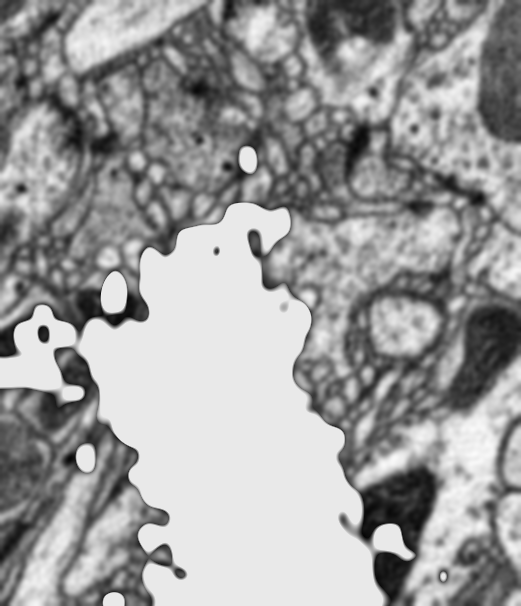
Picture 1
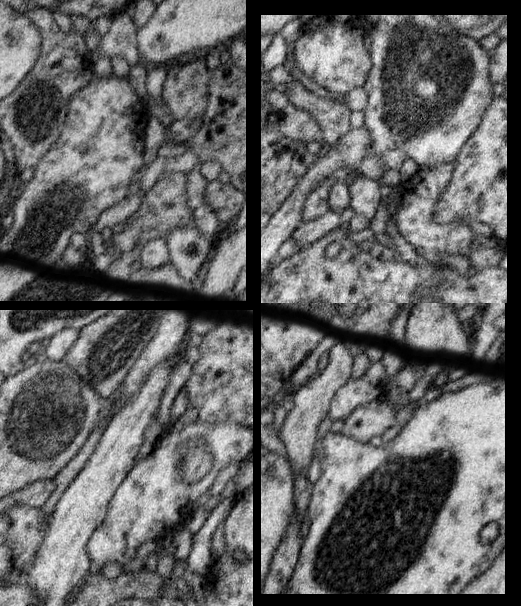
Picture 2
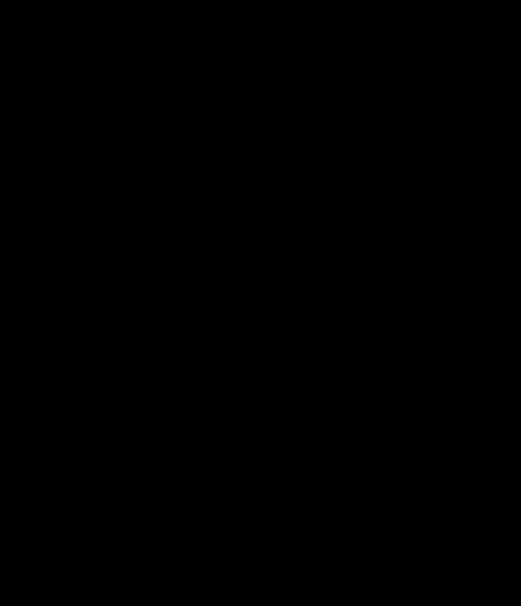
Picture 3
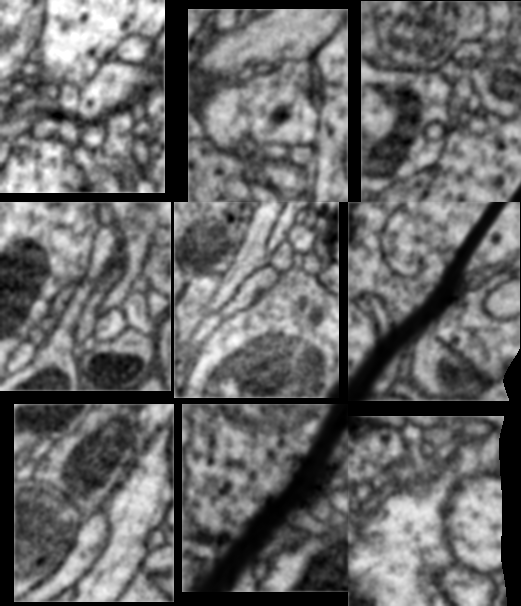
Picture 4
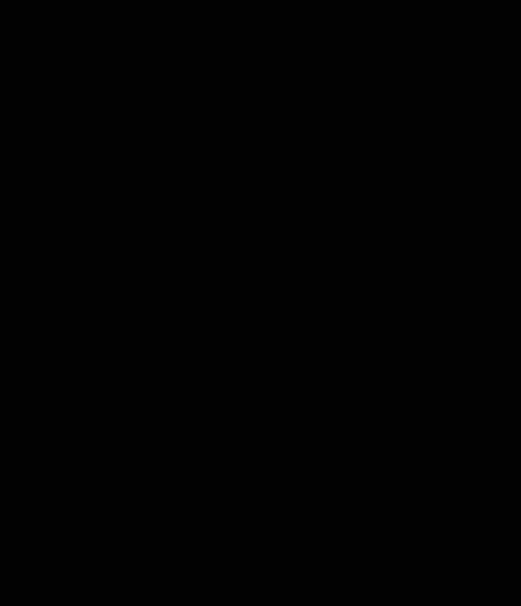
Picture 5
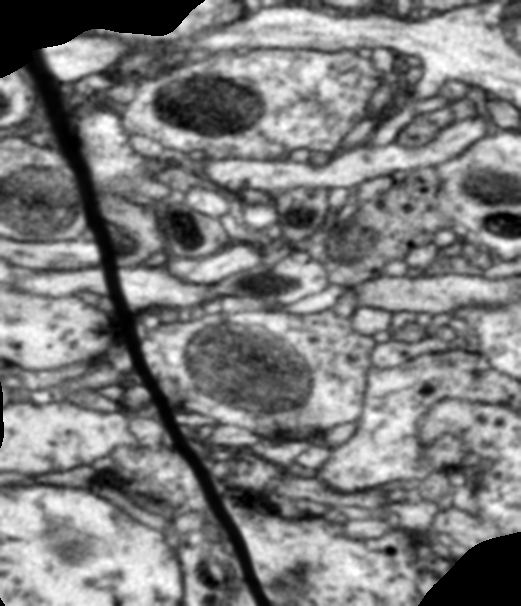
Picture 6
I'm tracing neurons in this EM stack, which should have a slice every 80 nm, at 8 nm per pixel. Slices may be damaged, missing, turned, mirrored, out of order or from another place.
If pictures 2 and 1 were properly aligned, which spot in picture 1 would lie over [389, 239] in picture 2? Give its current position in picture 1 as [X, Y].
[335, 200]

